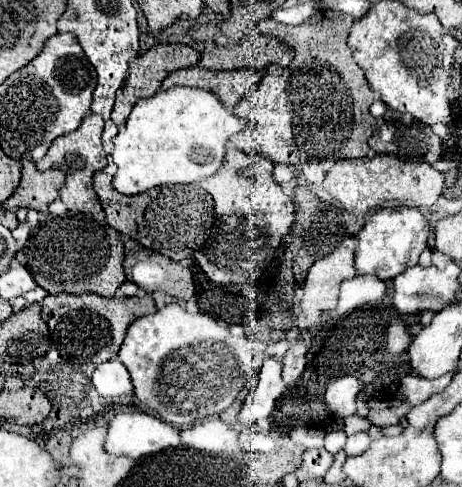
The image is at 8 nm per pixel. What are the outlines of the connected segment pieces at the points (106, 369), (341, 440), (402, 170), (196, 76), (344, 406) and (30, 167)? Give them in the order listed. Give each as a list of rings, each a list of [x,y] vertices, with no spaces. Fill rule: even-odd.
[[[105,361],[93,373],[93,385],[101,397],[133,395],[133,383],[127,367],[121,361]]]
[[[327,433],[325,435],[325,449],[331,453],[339,453],[345,445],[345,433]]]
[[[375,155],[365,159],[341,159],[327,171],[323,187],[353,215],[365,215],[383,201],[401,201],[411,207],[429,209],[443,193],[445,175],[425,161],[401,161],[397,155]]]
[[[201,65],[173,71],[165,77],[161,89],[169,89],[175,85],[201,87],[215,93],[225,107],[233,107],[245,95],[249,95],[261,81],[261,75],[253,69],[237,69],[237,71],[211,71]]]
[[[345,375],[335,379],[327,391],[325,391],[325,401],[333,415],[337,417],[349,417],[355,413],[355,399],[357,393],[361,391],[361,383],[353,375]]]
[[[23,161],[21,183],[1,207],[7,211],[13,211],[17,207],[27,207],[47,213],[49,203],[53,203],[59,197],[59,189],[65,185],[65,180],[66,177],[61,173],[61,169],[37,171],[35,163]]]

